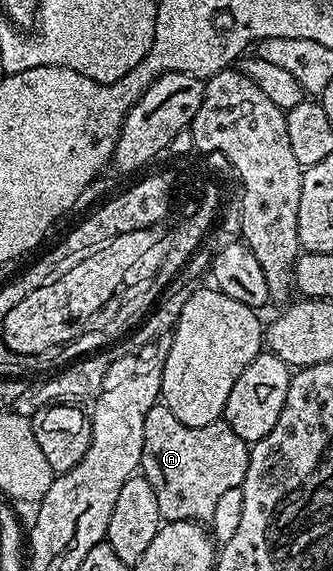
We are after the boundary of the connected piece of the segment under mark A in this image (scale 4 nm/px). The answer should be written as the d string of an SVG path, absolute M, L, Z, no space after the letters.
M163 403L150 407L142 435L140 469L150 487L154 487L154 495L158 495L161 518L165 522L208 523L220 500L231 489L233 492L243 485L249 448L249 442L238 439L223 420L206 427L186 427Z

